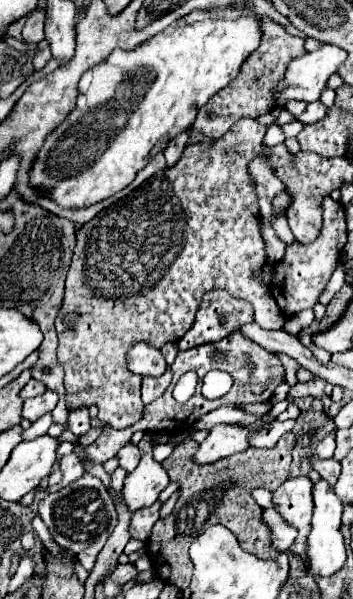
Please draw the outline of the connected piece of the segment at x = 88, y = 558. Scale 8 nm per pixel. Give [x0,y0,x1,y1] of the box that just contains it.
[38,473,118,571]

